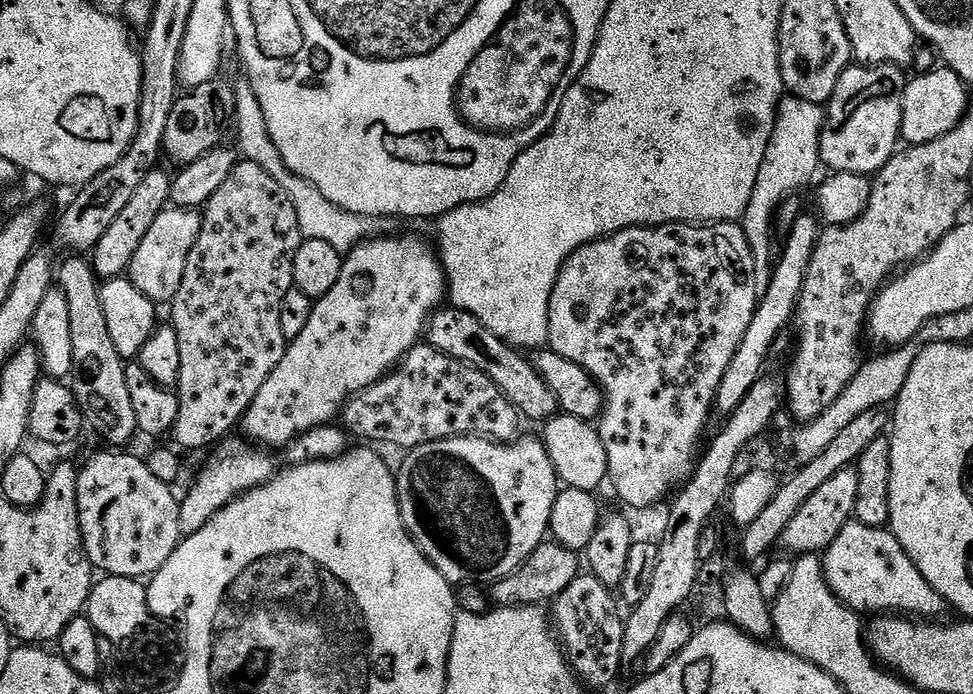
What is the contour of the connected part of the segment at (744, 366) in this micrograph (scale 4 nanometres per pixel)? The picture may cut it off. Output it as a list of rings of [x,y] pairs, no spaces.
[[[801,214],[796,221],[786,229],[788,236],[784,240],[784,249],[779,249],[774,260],[770,286],[759,293],[754,318],[750,318],[750,326],[746,326],[746,334],[738,346],[738,354],[730,358],[730,366],[726,366],[726,374],[722,374],[722,382],[718,386],[715,415],[727,418],[732,415],[738,406],[742,406],[742,398],[750,394],[752,387],[765,375],[764,367],[768,364],[768,355],[772,346],[783,332],[784,327],[789,327],[796,313],[796,304],[800,301],[802,286],[806,282],[806,270],[810,270],[810,258],[814,258],[814,246],[818,246],[818,238],[822,231],[822,224],[815,215]]]

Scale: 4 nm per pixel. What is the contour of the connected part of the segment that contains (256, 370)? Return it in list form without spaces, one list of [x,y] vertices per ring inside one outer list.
[[[246,159],[237,162],[234,170],[230,170],[230,178],[214,190],[202,209],[202,219],[204,225],[198,242],[194,242],[190,258],[186,258],[182,286],[170,302],[170,326],[178,334],[182,354],[178,422],[172,427],[170,436],[177,440],[175,443],[181,449],[204,448],[230,435],[232,427],[243,421],[250,402],[258,398],[258,390],[262,390],[270,374],[274,374],[274,366],[282,362],[289,342],[282,334],[282,298],[294,286],[294,254],[305,241],[290,194],[286,194],[262,166],[254,166],[254,162]]]

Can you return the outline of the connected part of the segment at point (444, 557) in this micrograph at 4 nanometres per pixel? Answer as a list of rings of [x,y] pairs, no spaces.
[[[521,435],[511,442],[485,440],[482,436],[451,436],[411,449],[396,476],[400,517],[422,554],[452,585],[471,580],[495,582],[518,570],[549,535],[551,510],[562,485],[539,435]]]

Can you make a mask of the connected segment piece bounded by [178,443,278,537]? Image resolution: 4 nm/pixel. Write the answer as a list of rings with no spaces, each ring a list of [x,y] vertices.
[[[232,444],[225,452],[218,453],[197,474],[192,489],[185,496],[182,496],[180,513],[178,514],[181,537],[198,534],[198,530],[202,530],[202,526],[206,526],[206,522],[210,522],[210,518],[214,518],[214,514],[218,514],[218,510],[225,508],[237,496],[272,479],[278,465],[268,457],[271,455],[259,447],[244,444]]]

